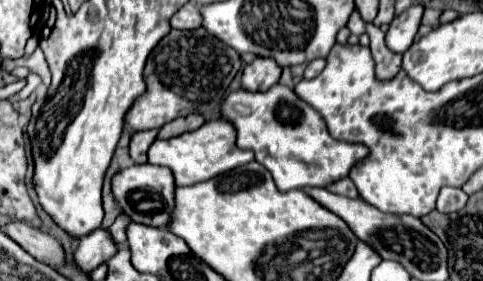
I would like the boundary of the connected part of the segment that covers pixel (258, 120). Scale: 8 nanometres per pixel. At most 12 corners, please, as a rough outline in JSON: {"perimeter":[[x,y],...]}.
{"perimeter":[[279,82],[219,112],[281,192],[325,188],[367,156]]}

